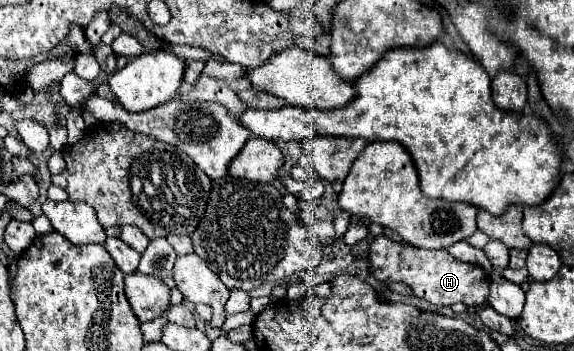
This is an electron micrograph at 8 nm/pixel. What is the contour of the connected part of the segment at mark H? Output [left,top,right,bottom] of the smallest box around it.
[369,235,489,307]

